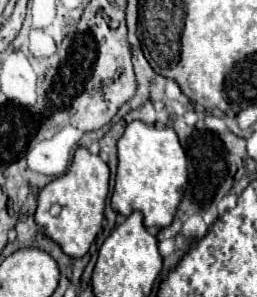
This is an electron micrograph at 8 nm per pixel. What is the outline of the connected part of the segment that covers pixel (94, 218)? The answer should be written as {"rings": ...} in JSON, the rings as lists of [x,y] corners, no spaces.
{"rings":[[[78,146],[66,174],[58,176],[40,190],[38,210],[34,214],[36,224],[42,226],[44,234],[56,240],[60,248],[68,252],[68,256],[82,258],[88,252],[90,244],[94,242],[96,234],[102,230],[104,208],[108,198],[108,180],[110,180],[108,164],[98,154],[92,154],[88,148]]]}

